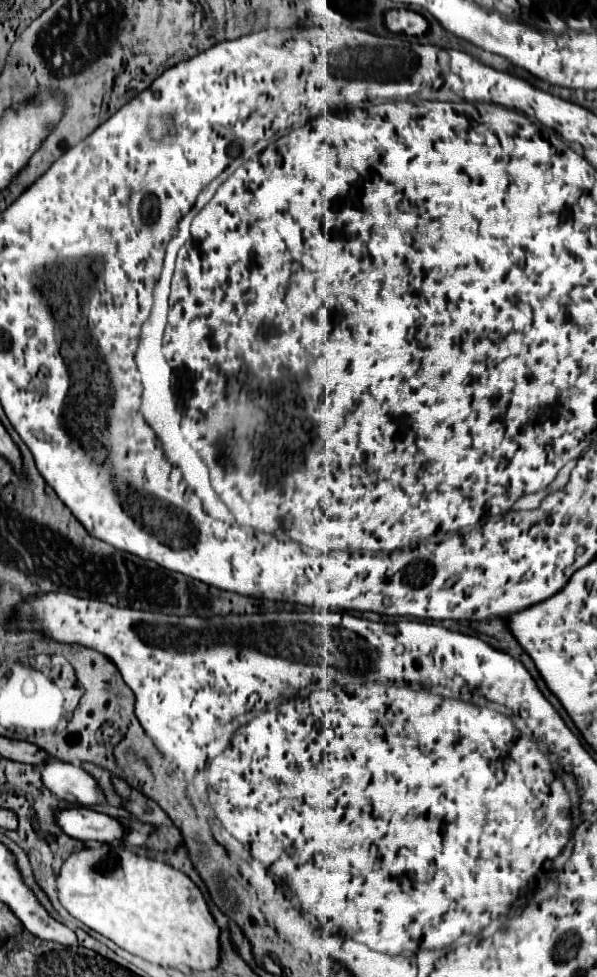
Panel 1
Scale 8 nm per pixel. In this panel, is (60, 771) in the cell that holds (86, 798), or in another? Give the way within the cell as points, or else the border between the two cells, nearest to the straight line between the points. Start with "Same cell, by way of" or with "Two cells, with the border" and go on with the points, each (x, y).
Same cell, by way of (77, 781)

